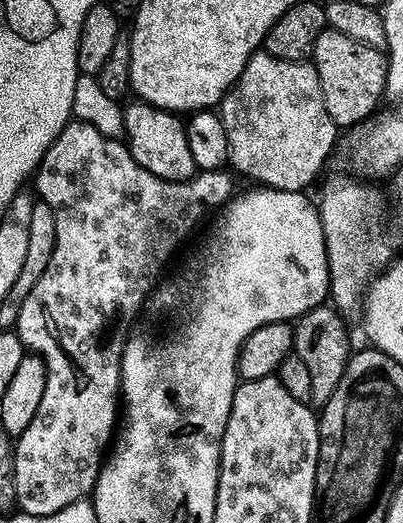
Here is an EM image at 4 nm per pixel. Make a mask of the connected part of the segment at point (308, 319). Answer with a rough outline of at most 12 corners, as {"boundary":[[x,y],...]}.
{"boundary":[[313,307],[294,322],[310,404],[337,391],[353,352],[344,314]]}

